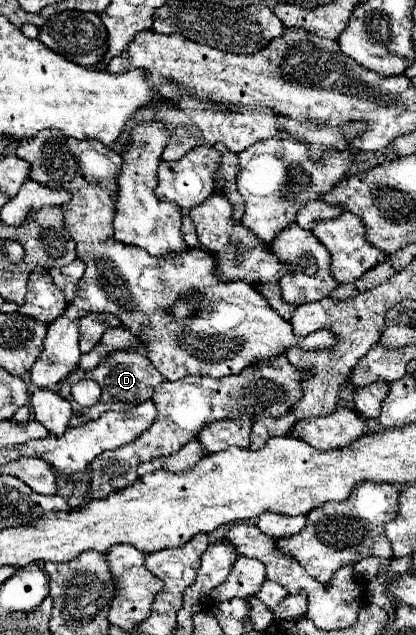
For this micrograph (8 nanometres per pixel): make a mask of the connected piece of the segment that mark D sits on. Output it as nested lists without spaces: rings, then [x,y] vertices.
[[[119,350],[119,352],[111,352],[107,354],[97,368],[93,370],[81,370],[81,368],[75,368],[63,382],[61,382],[61,388],[59,388],[59,394],[67,400],[71,400],[69,396],[69,388],[73,386],[73,382],[77,380],[97,380],[103,388],[103,396],[101,396],[101,402],[97,406],[91,406],[91,408],[83,408],[79,404],[73,404],[73,418],[71,418],[71,426],[81,426],[89,420],[97,420],[101,414],[109,412],[109,410],[127,410],[127,408],[135,408],[137,404],[149,400],[153,396],[153,390],[157,384],[165,382],[165,376],[161,376],[157,372],[157,368],[151,364],[151,360],[147,356],[143,356],[141,352],[127,352],[127,350]]]

